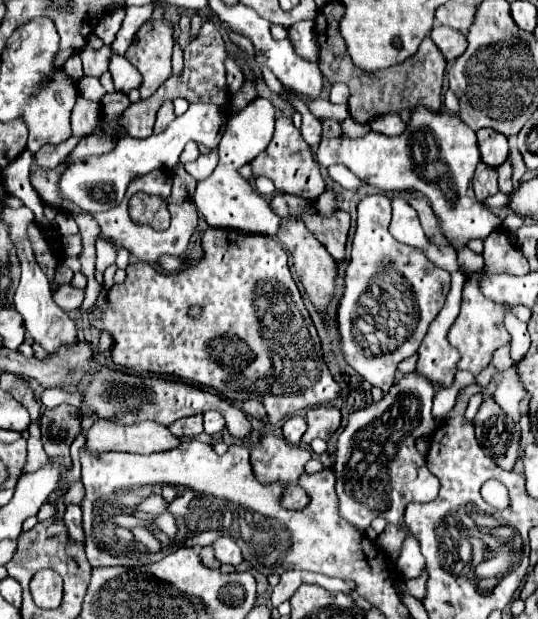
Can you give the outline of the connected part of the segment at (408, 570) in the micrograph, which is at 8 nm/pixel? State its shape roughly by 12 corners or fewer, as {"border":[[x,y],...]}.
{"border":[[409,535],[399,553],[397,573],[403,581],[425,569],[419,543]]}

